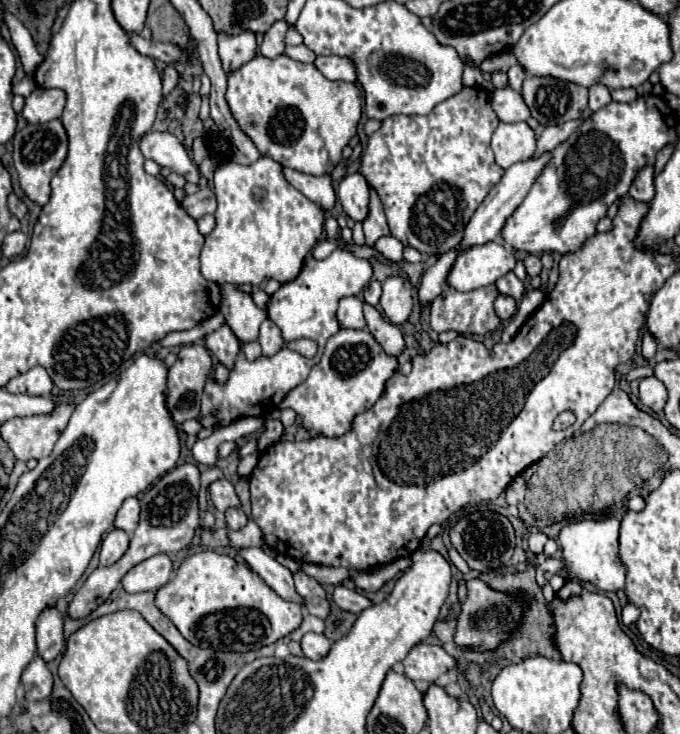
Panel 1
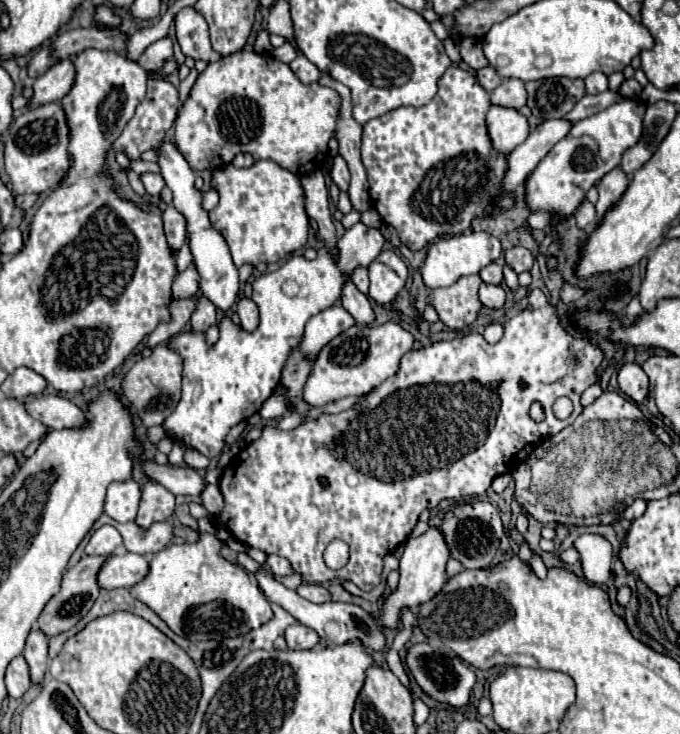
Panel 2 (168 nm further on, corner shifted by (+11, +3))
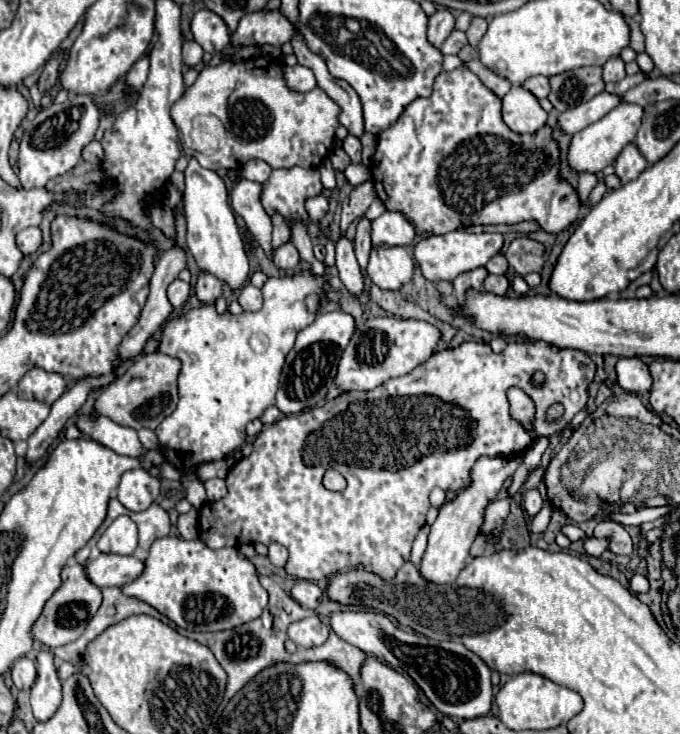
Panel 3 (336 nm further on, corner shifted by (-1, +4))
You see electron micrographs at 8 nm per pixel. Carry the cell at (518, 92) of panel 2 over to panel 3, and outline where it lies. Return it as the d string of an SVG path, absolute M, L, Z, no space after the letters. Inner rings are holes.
M532 76L524 82L524 88L528 92L532 92L538 100L546 98L548 96L548 78L546 76Z

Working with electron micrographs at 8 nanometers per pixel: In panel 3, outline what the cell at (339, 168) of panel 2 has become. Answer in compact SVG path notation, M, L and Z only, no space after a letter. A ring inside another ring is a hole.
M348 134L348 138L344 140L344 152L350 156L352 164L360 164L360 150L362 150L360 140L356 136Z

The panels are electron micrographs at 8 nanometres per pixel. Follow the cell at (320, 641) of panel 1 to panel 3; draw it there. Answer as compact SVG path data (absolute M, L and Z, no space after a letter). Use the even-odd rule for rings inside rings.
M310 616L310 618L294 622L288 628L288 636L298 646L314 648L314 646L320 646L328 640L328 626L318 616Z

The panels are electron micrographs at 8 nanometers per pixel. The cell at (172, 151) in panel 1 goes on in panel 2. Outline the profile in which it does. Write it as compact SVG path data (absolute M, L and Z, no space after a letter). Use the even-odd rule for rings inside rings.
M164 143L160 149L160 169L162 169L162 177L166 181L166 185L170 187L174 201L172 205L176 207L178 213L184 215L186 219L186 231L188 231L188 245L190 245L190 253L192 253L192 261L194 267L200 275L200 291L204 297L208 297L216 307L228 311L236 297L238 297L238 289L240 289L240 281L238 281L238 269L232 263L232 255L228 249L226 239L222 237L220 231L216 231L212 227L212 221L208 217L208 211L202 207L202 191L194 185L194 171L190 169L190 165L186 163L186 159L182 157L182 153L172 145L172 143Z

